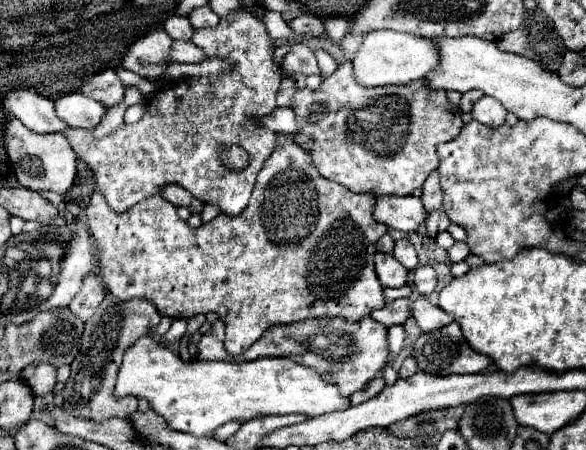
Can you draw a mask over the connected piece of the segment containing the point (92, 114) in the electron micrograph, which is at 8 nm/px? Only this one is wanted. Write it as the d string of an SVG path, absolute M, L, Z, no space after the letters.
M73 92L55 100L55 108L59 118L65 120L71 128L95 128L107 114L107 108L101 102L81 92Z

